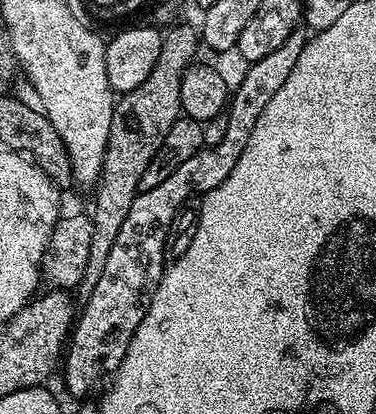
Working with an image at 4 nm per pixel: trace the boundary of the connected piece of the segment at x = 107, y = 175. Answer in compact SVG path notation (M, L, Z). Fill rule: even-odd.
M186 23L176 24L170 32L166 31L163 34L160 57L157 58L156 65L148 77L115 102L112 125L108 129L104 165L92 191L94 232L89 246L88 263L76 286L76 299L79 304L88 301L92 289L104 274L104 261L108 261L108 253L112 253L116 233L120 233L120 225L124 225L124 217L128 217L128 209L132 209L132 201L138 196L140 177L144 177L148 161L156 157L160 145L164 145L164 137L168 137L168 129L172 129L172 125L182 115L180 81L184 72L195 62L194 54L197 53L198 47L200 48L199 32L195 28L193 31Z

